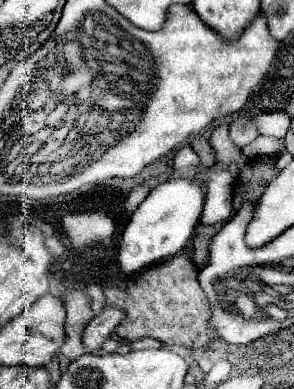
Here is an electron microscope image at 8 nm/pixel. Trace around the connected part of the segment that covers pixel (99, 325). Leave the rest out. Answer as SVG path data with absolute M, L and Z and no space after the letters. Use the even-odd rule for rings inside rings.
M103 307L101 315L91 319L85 325L85 329L83 329L83 347L87 349L87 353L99 355L101 353L101 345L105 343L107 337L111 337L111 333L115 331L117 323L123 317L125 317L123 311L113 309L113 307Z

